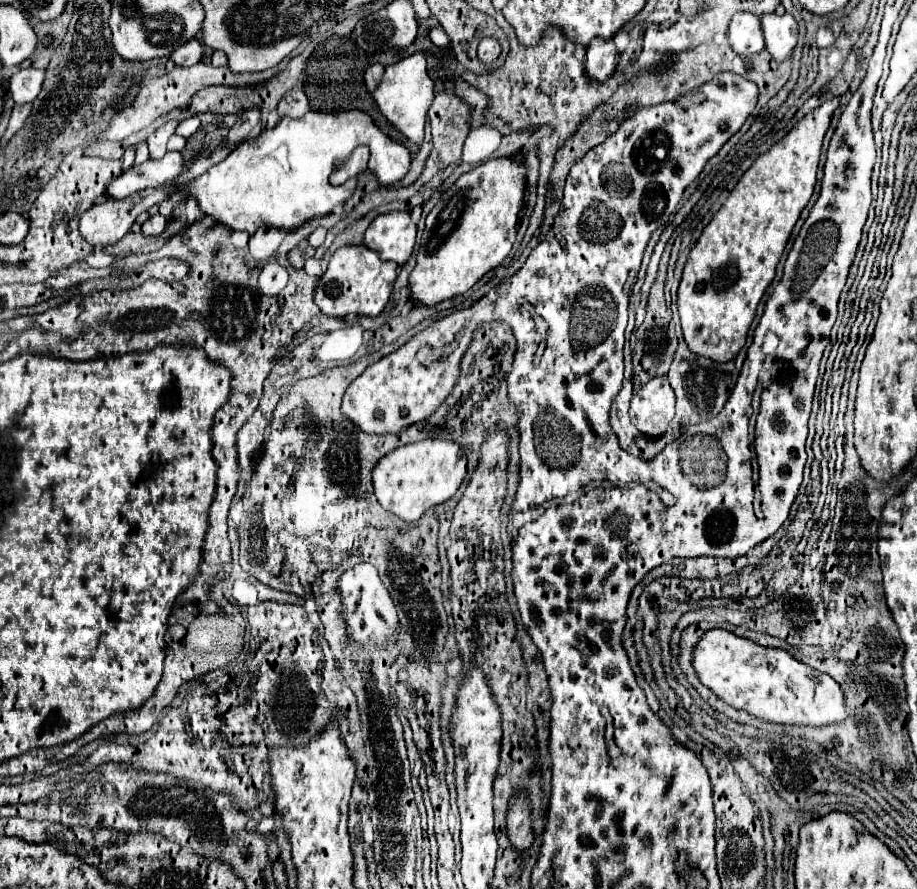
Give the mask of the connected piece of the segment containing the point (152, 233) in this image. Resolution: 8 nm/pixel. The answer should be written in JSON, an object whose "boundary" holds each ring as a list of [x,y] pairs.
{"boundary":[[[157,213],[157,215],[149,217],[149,219],[143,223],[143,235],[147,235],[147,237],[157,237],[157,235],[161,235],[161,233],[165,231],[165,227],[167,227],[167,219]]]}

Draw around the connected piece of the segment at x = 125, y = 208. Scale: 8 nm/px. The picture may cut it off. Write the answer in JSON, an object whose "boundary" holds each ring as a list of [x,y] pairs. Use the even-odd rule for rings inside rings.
{"boundary":[[[149,189],[141,191],[141,195],[131,195],[123,201],[107,199],[105,203],[93,205],[93,209],[81,215],[79,231],[93,247],[113,245],[125,233],[131,231],[131,225],[135,223],[139,213],[147,211],[153,205],[159,205],[165,197],[165,191]]]}

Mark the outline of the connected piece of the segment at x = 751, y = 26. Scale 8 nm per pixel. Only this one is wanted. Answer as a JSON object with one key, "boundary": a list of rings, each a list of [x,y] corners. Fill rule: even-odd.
{"boundary":[[[735,13],[729,23],[729,43],[741,57],[753,55],[765,49],[761,21],[753,13]]]}

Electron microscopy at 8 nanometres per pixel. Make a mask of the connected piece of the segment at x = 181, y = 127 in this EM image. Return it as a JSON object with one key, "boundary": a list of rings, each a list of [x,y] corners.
{"boundary":[[[189,117],[189,119],[179,121],[175,133],[181,135],[181,137],[189,137],[189,135],[193,135],[197,129],[199,129],[199,117]]]}

